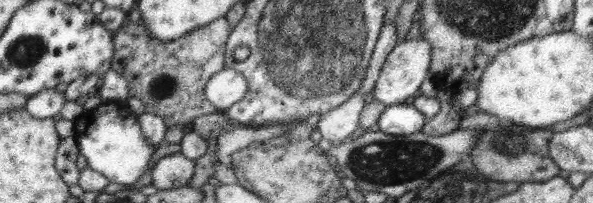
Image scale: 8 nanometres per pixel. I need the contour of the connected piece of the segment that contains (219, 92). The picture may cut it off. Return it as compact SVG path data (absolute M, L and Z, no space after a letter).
M225 67L207 81L205 99L218 111L226 111L242 100L247 89L246 78L241 73Z

